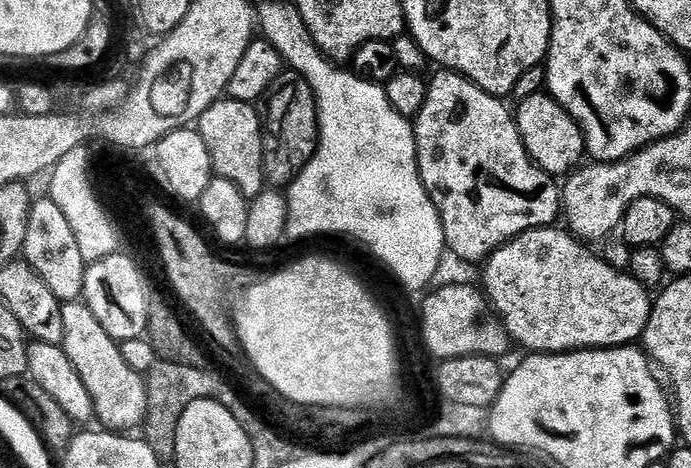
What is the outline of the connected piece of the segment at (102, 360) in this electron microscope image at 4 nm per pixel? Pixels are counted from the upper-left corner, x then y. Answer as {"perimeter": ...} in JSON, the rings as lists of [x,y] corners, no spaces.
{"perimeter":[[[80,300],[65,302],[58,311],[63,324],[61,348],[90,394],[95,419],[100,420],[99,425],[105,429],[127,431],[139,420],[143,406],[150,401],[145,377],[125,364],[117,348],[117,341],[102,330],[87,304]]]}

